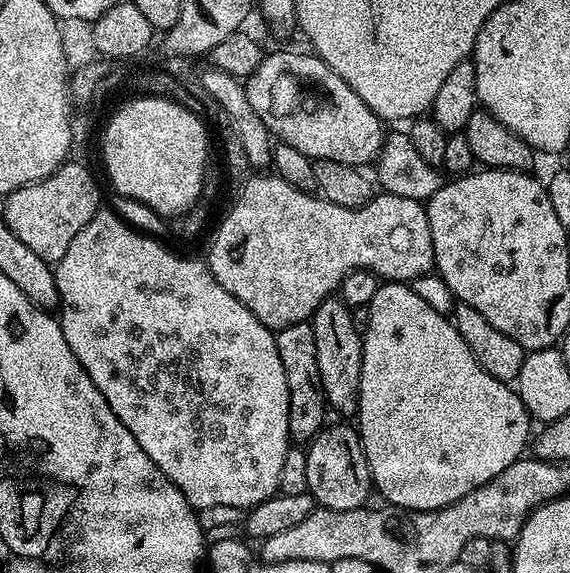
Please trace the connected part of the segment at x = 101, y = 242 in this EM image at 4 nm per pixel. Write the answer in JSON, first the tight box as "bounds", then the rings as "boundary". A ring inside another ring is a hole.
{"bounds":[54,207,290,511],"boundary":[[[101,207],[70,239],[70,247],[66,247],[66,255],[55,262],[54,272],[56,286],[60,296],[58,320],[62,327],[62,335],[66,335],[66,343],[70,343],[70,351],[82,363],[86,375],[102,391],[106,403],[110,403],[110,411],[118,415],[118,419],[138,439],[138,447],[150,455],[150,459],[182,491],[182,495],[191,503],[193,509],[241,509],[247,511],[252,506],[262,503],[266,499],[280,493],[280,476],[282,475],[282,462],[286,459],[290,448],[288,436],[288,412],[290,411],[290,395],[286,387],[286,371],[282,371],[282,359],[278,359],[276,335],[257,319],[214,275],[208,270],[203,260],[187,261],[176,253],[171,253],[164,245],[159,245],[155,236],[141,233],[133,229],[123,217],[116,216],[111,208]]]}

